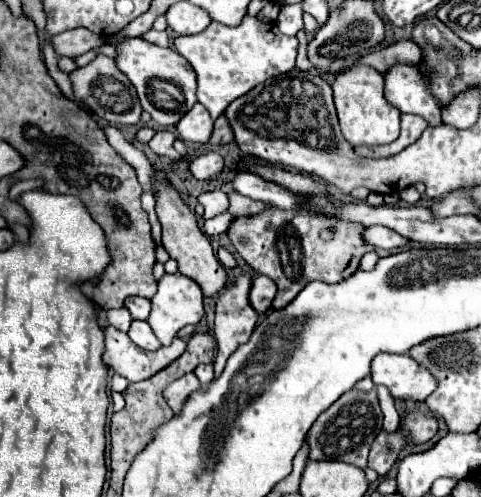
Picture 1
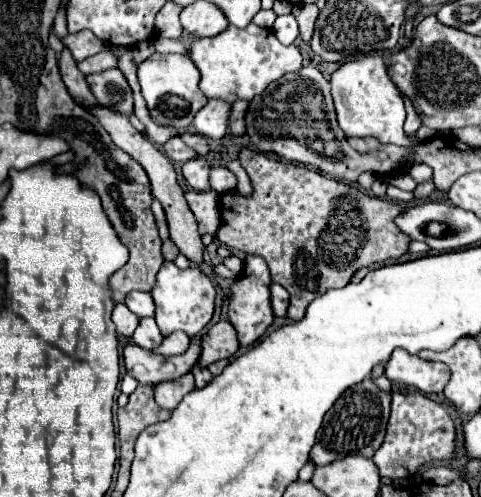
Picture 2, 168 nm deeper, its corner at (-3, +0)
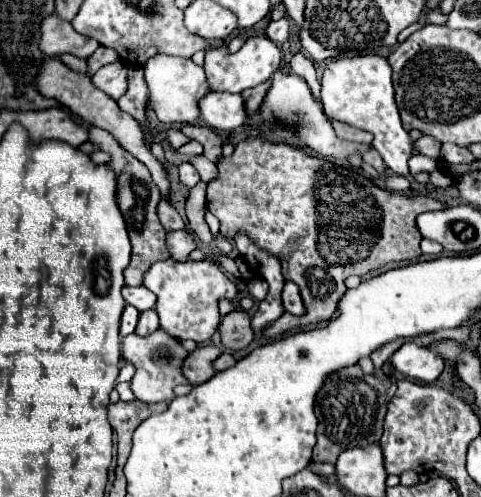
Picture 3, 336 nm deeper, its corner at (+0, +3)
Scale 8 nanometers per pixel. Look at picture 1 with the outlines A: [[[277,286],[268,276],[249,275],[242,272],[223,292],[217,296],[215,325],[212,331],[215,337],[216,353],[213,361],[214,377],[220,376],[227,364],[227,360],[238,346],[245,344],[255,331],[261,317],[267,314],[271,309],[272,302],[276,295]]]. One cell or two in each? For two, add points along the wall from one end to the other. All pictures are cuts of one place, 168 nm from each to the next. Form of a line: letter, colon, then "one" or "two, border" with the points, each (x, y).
A: two, border (252, 276), (248, 290), (248, 301), (261, 316)

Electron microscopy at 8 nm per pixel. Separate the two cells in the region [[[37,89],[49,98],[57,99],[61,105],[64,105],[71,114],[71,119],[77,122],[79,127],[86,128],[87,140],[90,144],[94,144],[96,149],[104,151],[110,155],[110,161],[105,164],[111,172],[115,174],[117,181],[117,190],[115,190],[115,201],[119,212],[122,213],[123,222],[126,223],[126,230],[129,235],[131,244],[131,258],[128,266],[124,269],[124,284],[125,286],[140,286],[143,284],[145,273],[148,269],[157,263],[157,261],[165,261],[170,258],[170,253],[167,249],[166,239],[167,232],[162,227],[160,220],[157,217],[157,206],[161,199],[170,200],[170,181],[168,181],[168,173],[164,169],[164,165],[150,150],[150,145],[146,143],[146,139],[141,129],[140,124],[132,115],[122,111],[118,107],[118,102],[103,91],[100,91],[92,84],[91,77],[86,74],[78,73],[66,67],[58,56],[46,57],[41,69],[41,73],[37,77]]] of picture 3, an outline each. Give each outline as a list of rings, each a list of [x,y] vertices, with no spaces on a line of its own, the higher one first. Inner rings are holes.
[[[58,56],[46,57],[41,69],[41,73],[37,77],[37,89],[49,98],[57,99],[61,105],[64,105],[69,109],[70,114],[80,117],[84,122],[89,125],[96,125],[98,128],[102,128],[110,133],[114,140],[124,149],[127,153],[130,153],[138,161],[144,163],[148,171],[152,174],[154,184],[158,186],[161,199],[170,200],[170,181],[168,181],[168,173],[164,169],[164,165],[150,150],[150,145],[146,143],[146,139],[141,129],[140,124],[132,115],[122,111],[118,107],[118,102],[109,95],[106,95],[103,91],[100,91],[92,84],[91,77],[86,74],[78,73],[66,67]]]
[[[71,114],[71,119],[77,122],[79,127],[86,128],[87,140],[90,141],[90,144],[94,144],[96,149],[110,155],[110,161],[105,166],[115,174],[117,181],[115,201],[119,212],[122,213],[123,222],[126,223],[131,244],[130,262],[123,272],[124,284],[125,286],[140,286],[143,284],[145,273],[148,272],[153,263],[170,258],[166,245],[167,232],[157,217],[157,206],[161,201],[158,186],[154,184],[152,174],[146,165],[122,149],[110,133],[96,125],[89,125],[76,115]]]

